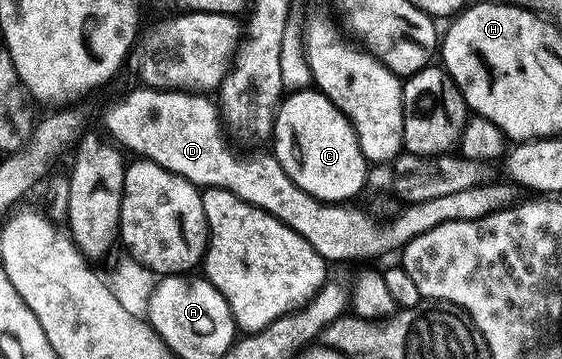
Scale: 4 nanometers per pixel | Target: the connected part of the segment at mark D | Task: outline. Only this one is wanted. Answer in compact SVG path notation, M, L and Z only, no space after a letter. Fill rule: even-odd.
M137 86L134 92L129 92L125 97L122 98L118 104L113 105L105 114L105 128L110 132L108 135L112 137L114 141L122 149L128 150L130 148L134 153L132 154L137 158L144 158L155 162L159 166L163 166L167 170L171 170L176 176L181 176L185 180L190 180L192 184L197 185L198 189L204 190L207 188L225 188L228 192L235 193L238 198L243 202L247 202L251 206L255 206L259 210L263 210L267 214L271 214L279 222L283 222L283 226L287 226L291 230L295 230L295 234L302 236L304 240L310 244L310 246L319 253L319 255L326 262L333 262L333 260L365 260L361 262L373 262L376 256L385 256L388 252L396 253L398 250L404 248L407 242L411 242L415 238L419 238L419 234L427 234L427 230L435 230L435 226L439 226L443 222L471 222L472 220L478 220L479 218L487 218L491 214L503 211L504 208L511 208L518 203L519 195L518 189L514 187L512 183L504 182L505 184L489 184L490 182L482 182L471 186L471 190L459 190L459 194L446 194L444 198L427 198L427 202L419 202L418 204L410 204L402 207L401 212L393 220L386 220L384 222L378 222L374 217L370 216L368 211L362 210L361 212L357 208L349 208L353 206L346 206L341 202L326 202L323 200L316 200L311 194L307 194L299 186L295 186L295 182L291 182L291 178L283 170L283 166L279 166L276 156L272 154L266 154L266 156L255 156L251 160L239 160L228 148L223 133L223 121L219 115L219 108L216 103L213 104L208 95L205 94L194 94L191 92L175 92L172 90L162 90L159 88L147 88L144 86Z

